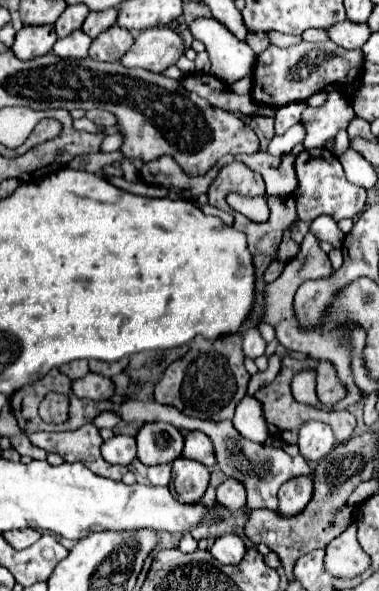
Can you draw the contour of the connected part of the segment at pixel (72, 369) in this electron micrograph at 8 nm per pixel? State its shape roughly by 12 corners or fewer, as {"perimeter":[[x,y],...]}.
{"perimeter":[[69,362],[59,368],[71,380],[89,372],[87,362]]}

